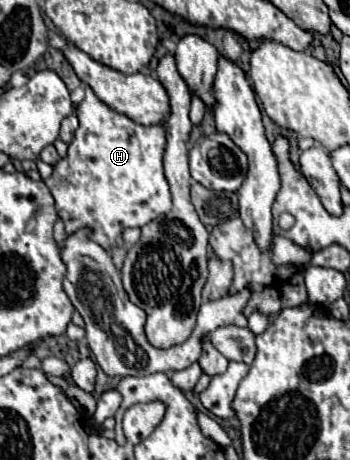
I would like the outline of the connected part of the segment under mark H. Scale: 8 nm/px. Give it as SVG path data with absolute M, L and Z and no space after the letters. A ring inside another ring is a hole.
M89 86L85 92L85 100L75 112L79 128L69 144L65 164L59 160L45 184L55 198L67 234L81 226L91 226L95 232L91 238L111 248L113 244L123 244L123 228L145 226L171 210L171 192L163 176L165 128L135 124L129 116L101 102Z

